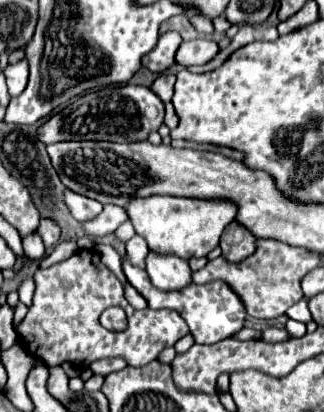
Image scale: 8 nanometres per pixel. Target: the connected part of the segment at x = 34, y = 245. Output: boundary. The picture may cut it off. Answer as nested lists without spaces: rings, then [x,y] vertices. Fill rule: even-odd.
[[[37,232],[31,233],[22,239],[22,246],[25,255],[34,260],[43,258],[45,247]]]

